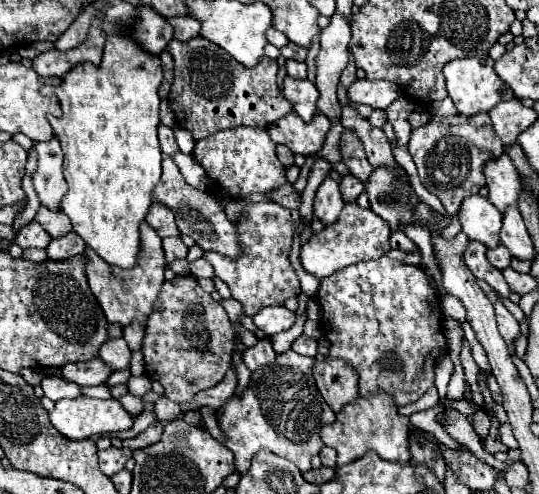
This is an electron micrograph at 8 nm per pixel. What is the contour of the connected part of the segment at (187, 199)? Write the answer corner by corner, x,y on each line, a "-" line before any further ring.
170,157
162,159
162,177
154,189
154,201
174,209
176,225
178,225
180,233
190,235
196,241
196,245
202,247
204,251
216,251
230,259
238,259
242,255
242,245
238,241
238,229
234,227
234,223
228,221
220,201
216,197
212,197
210,193
198,191
192,185
188,185
184,181
178,165

